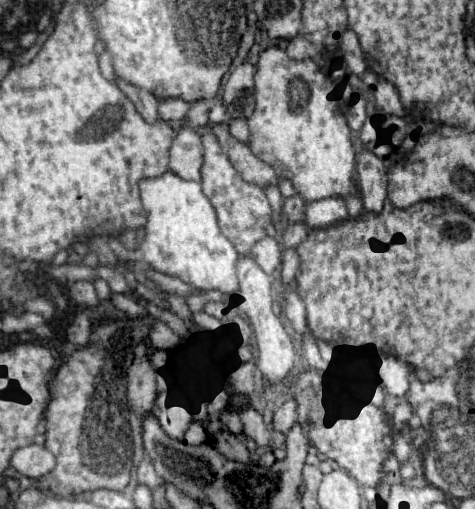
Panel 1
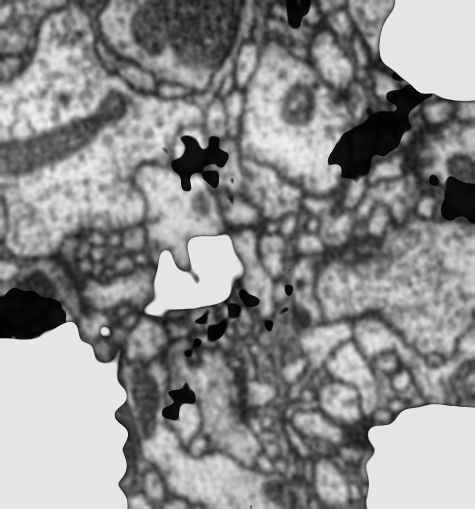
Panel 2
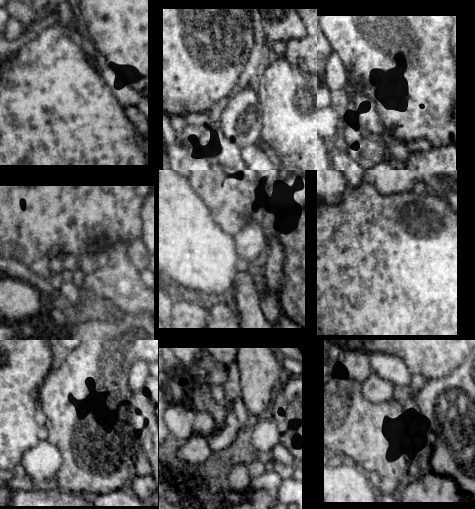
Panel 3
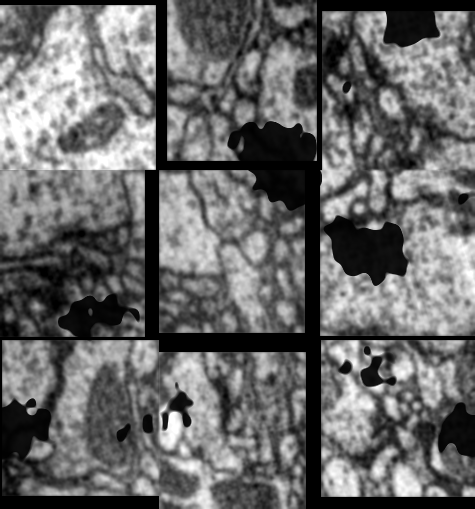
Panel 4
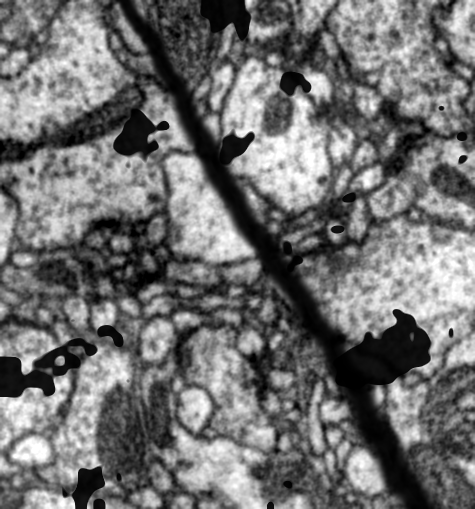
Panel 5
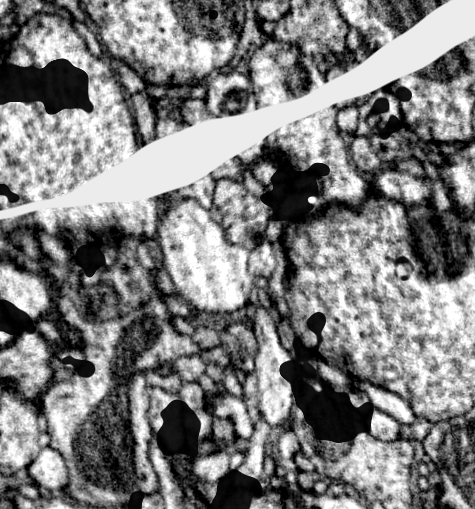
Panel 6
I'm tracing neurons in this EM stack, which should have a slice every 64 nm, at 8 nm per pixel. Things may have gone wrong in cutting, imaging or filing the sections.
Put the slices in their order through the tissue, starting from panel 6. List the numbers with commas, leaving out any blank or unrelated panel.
6, 3, 1, 4, 5, 2

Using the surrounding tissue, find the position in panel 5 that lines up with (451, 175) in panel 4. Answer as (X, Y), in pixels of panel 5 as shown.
(433, 188)

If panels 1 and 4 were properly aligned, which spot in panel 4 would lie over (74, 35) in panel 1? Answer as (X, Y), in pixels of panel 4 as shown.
(72, 39)

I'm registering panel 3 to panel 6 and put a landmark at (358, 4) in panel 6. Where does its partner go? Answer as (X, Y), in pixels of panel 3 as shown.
(345, 33)

